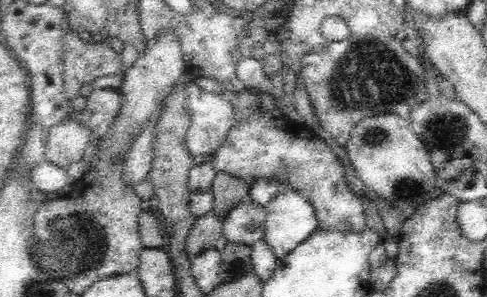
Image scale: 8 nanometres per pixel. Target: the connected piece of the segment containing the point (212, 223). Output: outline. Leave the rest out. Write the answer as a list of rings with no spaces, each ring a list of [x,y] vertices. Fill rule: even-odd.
[[[214,211],[207,212],[203,217],[198,217],[186,238],[186,253],[192,258],[209,248],[221,251],[228,239],[222,235],[223,217]]]

